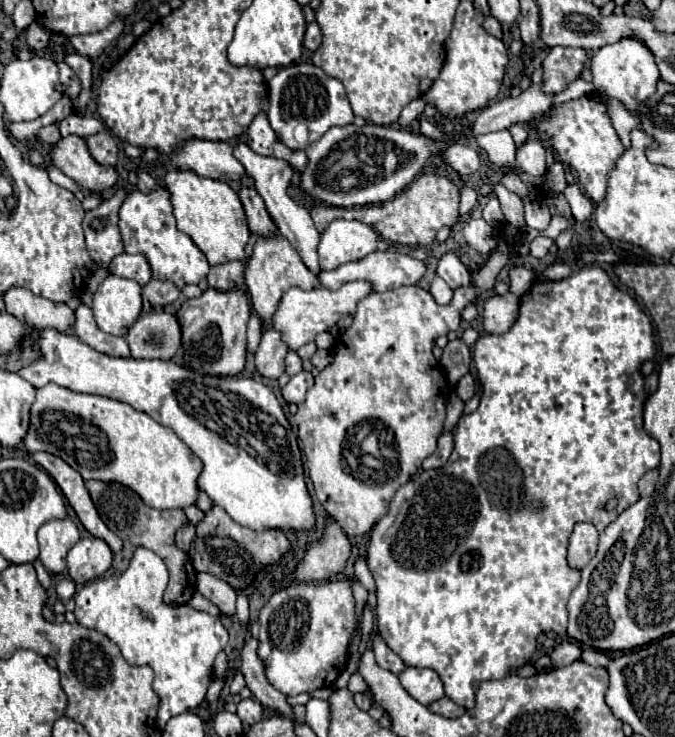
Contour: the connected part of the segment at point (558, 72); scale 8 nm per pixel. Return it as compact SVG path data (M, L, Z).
M553 47L541 63L543 93L557 95L557 93L565 91L567 85L573 83L581 75L587 59L589 57L587 57L585 49Z

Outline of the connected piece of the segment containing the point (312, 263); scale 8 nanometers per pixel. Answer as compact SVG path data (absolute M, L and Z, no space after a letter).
M237 143L237 145L235 145L235 157L243 163L245 171L255 179L257 193L263 197L263 201L265 201L265 205L267 205L267 211L269 211L269 215L273 217L273 221L275 221L275 225L277 225L279 235L285 237L285 239L297 249L297 253L301 255L303 263L317 275L317 273L319 273L319 263L317 263L319 231L315 229L315 225L313 225L313 221L311 221L309 209L307 209L303 203L293 201L293 199L287 195L287 187L289 187L289 181L291 181L291 177L293 177L291 165L289 165L287 161L283 161L283 159L257 155L257 153L251 151L245 143Z

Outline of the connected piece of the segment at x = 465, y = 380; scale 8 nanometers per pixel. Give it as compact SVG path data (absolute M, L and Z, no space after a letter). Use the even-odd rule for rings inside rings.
M471 373L463 375L461 381L457 383L457 395L463 399L463 401L469 401L475 393L475 377Z

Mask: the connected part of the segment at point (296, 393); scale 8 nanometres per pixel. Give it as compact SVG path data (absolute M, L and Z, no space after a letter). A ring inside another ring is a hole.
M301 371L301 373L293 375L291 381L281 389L283 399L287 403L299 405L305 401L305 393L307 393L307 389L311 389L311 385L313 385L313 375L309 371Z

